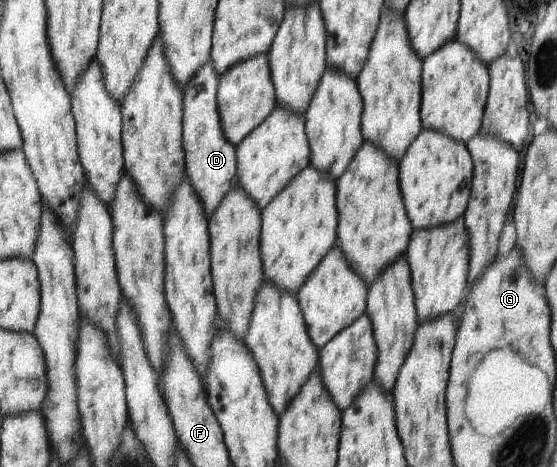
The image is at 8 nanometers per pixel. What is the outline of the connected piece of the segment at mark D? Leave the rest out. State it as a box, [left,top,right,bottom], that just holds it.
[183,60,238,222]

